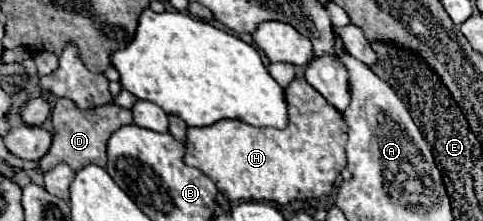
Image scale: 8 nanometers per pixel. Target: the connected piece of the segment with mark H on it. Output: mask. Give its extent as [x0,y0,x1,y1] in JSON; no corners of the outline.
[184,78,346,204]

